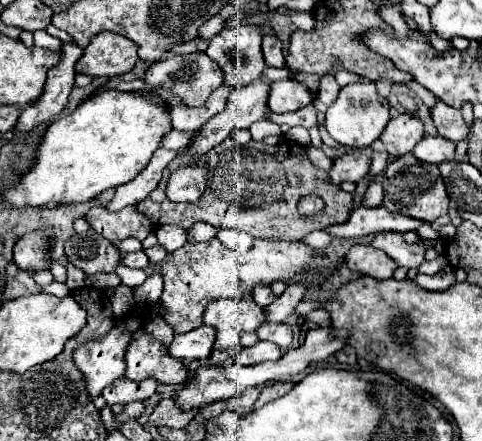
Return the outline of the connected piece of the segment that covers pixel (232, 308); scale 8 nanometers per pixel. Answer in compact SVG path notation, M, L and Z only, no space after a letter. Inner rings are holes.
M251 296L215 300L205 308L205 324L217 330L215 350L229 350L239 346L241 332L255 332L265 322L265 314L255 306Z

